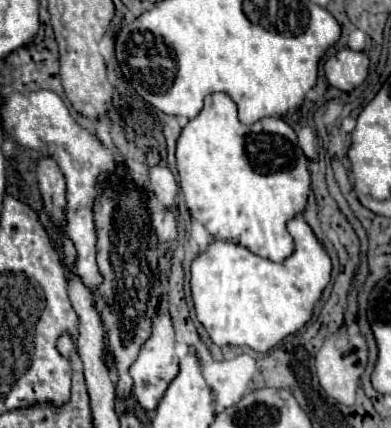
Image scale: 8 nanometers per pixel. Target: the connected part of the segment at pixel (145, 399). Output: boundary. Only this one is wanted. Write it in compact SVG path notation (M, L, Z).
M164 294L158 300L156 314L152 316L152 334L142 344L136 362L130 366L130 376L134 380L132 392L134 392L136 400L140 402L140 406L146 408L146 410L156 410L158 408L158 402L162 400L168 384L178 374L178 358L176 358L176 350L174 350L176 348L176 334L174 334L174 326L172 326L172 318L168 314L168 308L170 308L168 296Z

